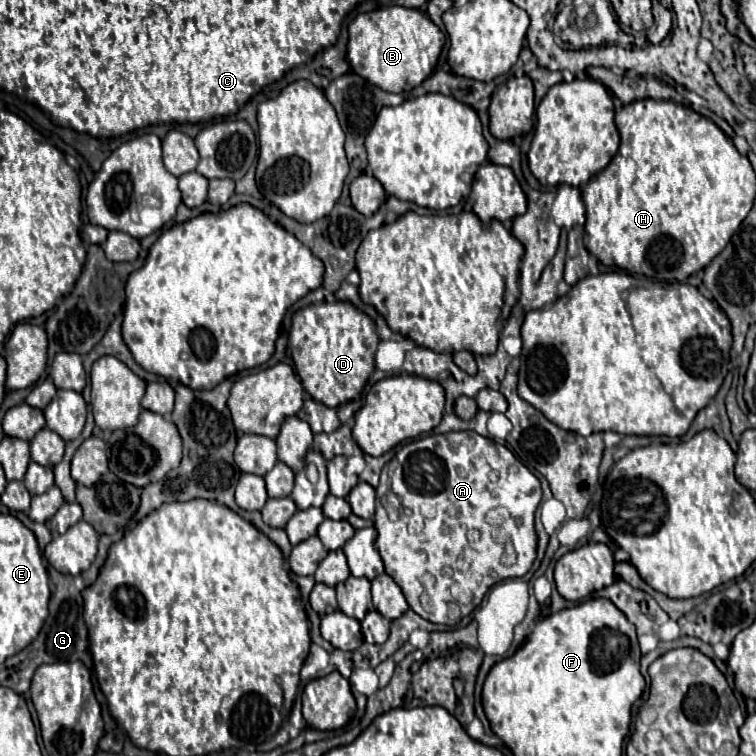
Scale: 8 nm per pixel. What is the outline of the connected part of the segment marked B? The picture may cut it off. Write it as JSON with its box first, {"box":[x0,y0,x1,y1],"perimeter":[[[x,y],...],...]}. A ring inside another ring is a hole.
{"box":[347,6,443,92],"perimeter":[[[389,6],[359,14],[351,22],[347,58],[351,58],[353,72],[371,84],[387,92],[409,92],[433,72],[443,44],[443,32],[421,10]]]}

